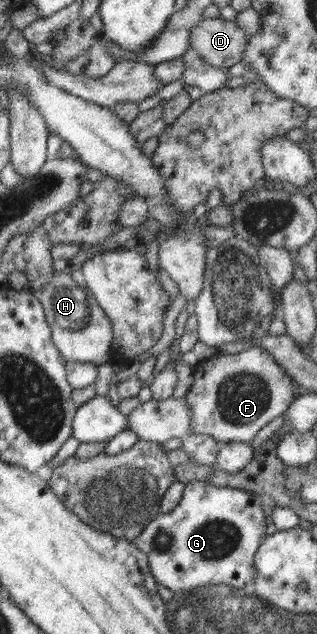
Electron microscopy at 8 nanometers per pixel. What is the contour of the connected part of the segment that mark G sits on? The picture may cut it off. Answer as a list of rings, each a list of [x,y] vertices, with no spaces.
[[[193,480],[184,484],[179,503],[169,513],[155,516],[133,542],[148,557],[148,565],[156,581],[174,593],[189,593],[198,587],[217,584],[250,590],[256,574],[254,555],[266,536],[265,517],[260,494],[211,485],[208,480]]]

